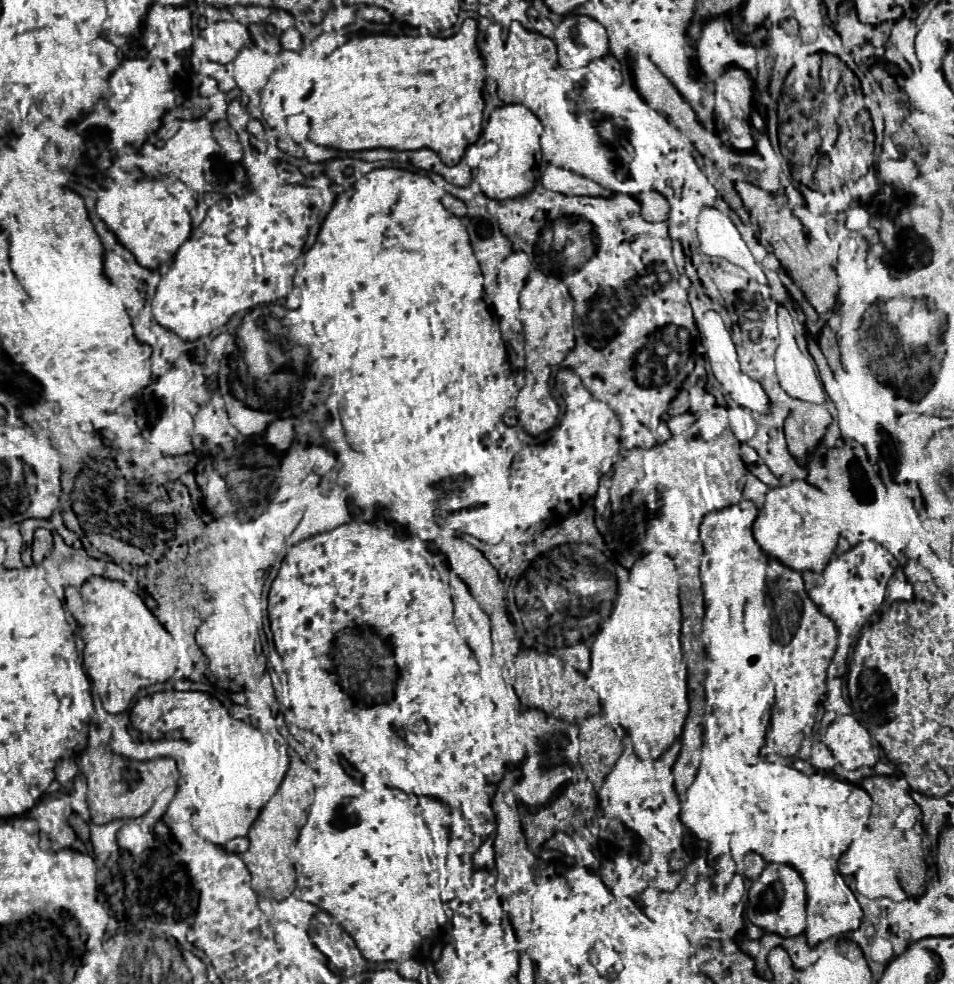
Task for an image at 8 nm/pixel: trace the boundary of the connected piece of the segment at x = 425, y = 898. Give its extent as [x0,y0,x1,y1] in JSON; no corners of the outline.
[294,760,452,962]

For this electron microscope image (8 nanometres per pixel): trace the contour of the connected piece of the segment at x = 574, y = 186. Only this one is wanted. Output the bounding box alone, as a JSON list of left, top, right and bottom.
[542,166,600,196]

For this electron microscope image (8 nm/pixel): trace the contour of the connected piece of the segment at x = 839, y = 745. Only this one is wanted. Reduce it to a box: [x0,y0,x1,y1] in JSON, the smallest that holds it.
[830,714,870,770]

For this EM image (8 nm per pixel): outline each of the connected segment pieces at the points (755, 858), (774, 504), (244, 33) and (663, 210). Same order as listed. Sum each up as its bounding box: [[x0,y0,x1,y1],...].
[[746,854,766,880],[752,478,840,572],[198,18,250,62],[642,192,670,220]]

